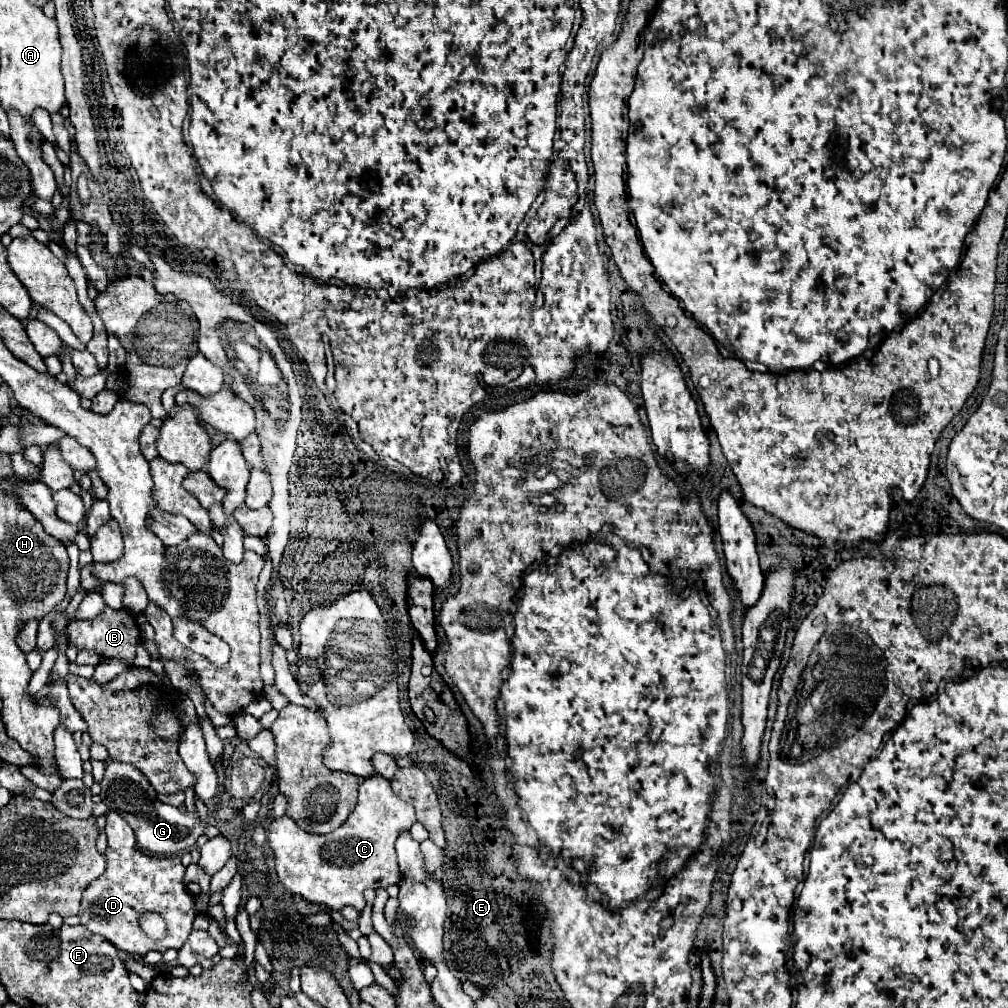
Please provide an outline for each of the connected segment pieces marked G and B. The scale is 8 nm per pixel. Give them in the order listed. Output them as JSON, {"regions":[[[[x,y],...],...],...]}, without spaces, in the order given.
{"regions":[[[[108,761],[106,763],[106,775],[102,779],[102,801],[120,813],[122,819],[128,821],[128,825],[134,829],[136,843],[142,851],[156,855],[156,857],[176,857],[184,855],[186,851],[192,851],[198,837],[204,833],[204,827],[208,821],[196,819],[190,813],[182,813],[178,807],[172,807],[168,803],[162,803],[158,799],[156,789],[150,785],[146,775],[138,771],[134,765]]],[[[106,607],[96,619],[92,621],[70,621],[68,625],[68,641],[78,651],[88,649],[94,651],[100,659],[118,659],[126,665],[134,665],[136,659],[136,647],[140,643],[140,627],[136,623],[136,617],[130,615],[126,609],[110,609]]]]}

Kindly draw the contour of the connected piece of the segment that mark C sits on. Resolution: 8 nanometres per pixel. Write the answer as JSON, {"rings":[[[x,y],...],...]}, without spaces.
{"rings":[[[374,775],[370,779],[362,779],[356,809],[350,813],[348,821],[330,835],[310,835],[284,815],[270,823],[268,845],[276,857],[278,879],[286,889],[308,901],[324,903],[334,911],[342,911],[346,905],[362,911],[366,907],[366,889],[400,885],[402,873],[398,869],[394,843],[398,833],[408,831],[414,823],[414,807],[400,801],[382,775]]]}

